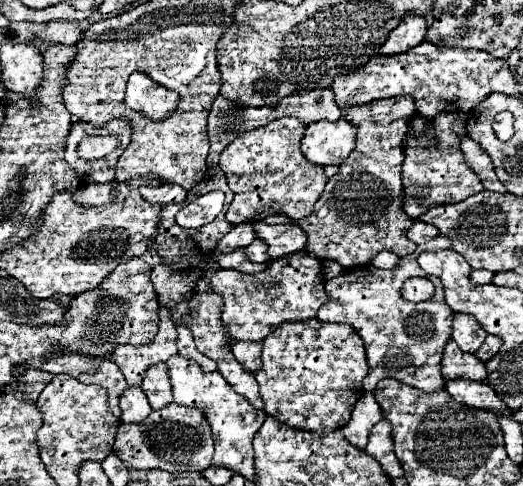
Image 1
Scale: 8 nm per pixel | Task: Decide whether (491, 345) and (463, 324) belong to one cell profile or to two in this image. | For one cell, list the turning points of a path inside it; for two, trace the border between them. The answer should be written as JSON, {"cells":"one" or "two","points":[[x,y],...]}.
{"cells":"two","points":[[474,354],[482,346],[482,343],[484,343],[486,337],[489,334]]}

